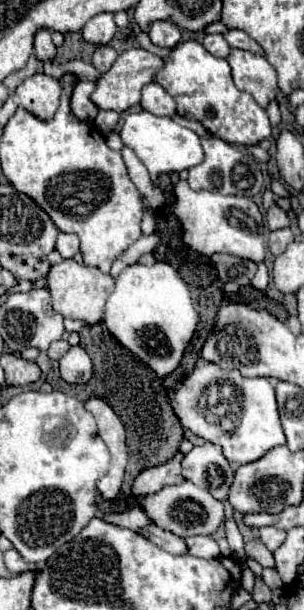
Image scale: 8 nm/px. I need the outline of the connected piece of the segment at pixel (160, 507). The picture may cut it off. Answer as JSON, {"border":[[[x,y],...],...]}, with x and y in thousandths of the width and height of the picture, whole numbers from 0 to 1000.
{"border":[[[609,787],[589,797],[543,797],[523,807],[477,813],[464,820],[464,830],[477,843],[503,852],[503,859],[602,882],[622,882],[641,875],[701,875],[734,856],[734,826],[707,820],[688,810],[688,803],[661,803],[622,787]]]}

